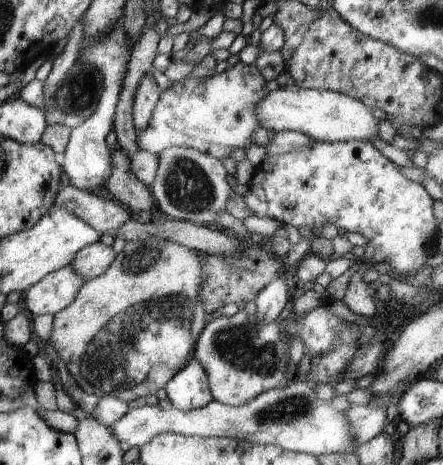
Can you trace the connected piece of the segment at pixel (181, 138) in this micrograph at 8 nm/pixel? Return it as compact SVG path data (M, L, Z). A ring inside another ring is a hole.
M237 62L224 72L205 78L184 78L159 95L150 121L138 135L139 149L159 154L167 147L194 148L216 159L230 157L235 147L246 149L252 143L252 133L258 129L257 103L266 97L267 81L255 64Z

